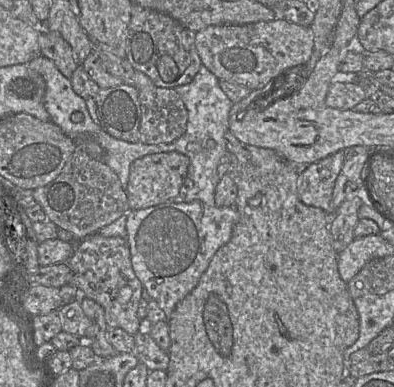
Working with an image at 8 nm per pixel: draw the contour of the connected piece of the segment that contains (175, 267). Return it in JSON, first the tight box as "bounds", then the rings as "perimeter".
{"bounds":[91,65,238,320],"perimeter":[[[203,65],[190,83],[177,86],[174,90],[180,96],[188,112],[186,131],[177,140],[166,144],[130,143],[112,137],[103,129],[95,137],[91,137],[103,148],[103,162],[117,174],[125,192],[129,180],[130,165],[136,159],[148,154],[170,151],[180,152],[190,159],[187,178],[193,181],[193,186],[187,191],[182,202],[165,202],[144,209],[129,210],[127,213],[126,231],[132,268],[148,296],[155,300],[165,312],[167,320],[176,305],[196,287],[215,253],[229,242],[233,228],[238,221],[238,212],[235,207],[218,207],[214,199],[215,189],[220,180],[217,167],[222,156],[228,152],[224,135],[228,130],[229,113],[233,103],[222,91],[219,79]]]}

